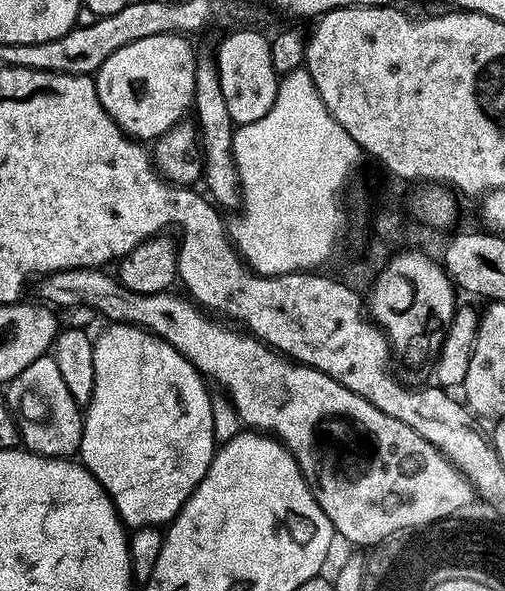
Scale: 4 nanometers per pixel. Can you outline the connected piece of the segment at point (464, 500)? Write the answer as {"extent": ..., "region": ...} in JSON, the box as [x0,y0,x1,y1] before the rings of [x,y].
{"extent":[37,267,476,549],"region":[[[96,267],[53,271],[51,275],[41,276],[37,280],[38,295],[42,298],[39,300],[54,309],[91,307],[94,311],[102,311],[103,317],[110,323],[132,323],[172,345],[198,370],[199,375],[210,381],[215,379],[226,390],[223,391],[225,398],[230,400],[247,428],[275,436],[278,442],[293,453],[315,501],[320,509],[324,509],[328,521],[332,521],[335,532],[341,538],[343,535],[348,542],[370,549],[398,529],[409,526],[426,529],[431,524],[457,516],[461,507],[468,506],[476,499],[476,492],[466,476],[445,455],[441,455],[437,447],[424,441],[416,429],[408,429],[404,421],[388,417],[388,413],[364,397],[352,393],[352,389],[340,385],[340,381],[304,363],[291,362],[287,356],[273,347],[267,347],[262,340],[249,333],[225,327],[230,325],[211,317],[201,306],[181,294],[178,296],[170,291],[161,291],[151,295],[137,295],[123,287],[113,274],[106,273]]]}

